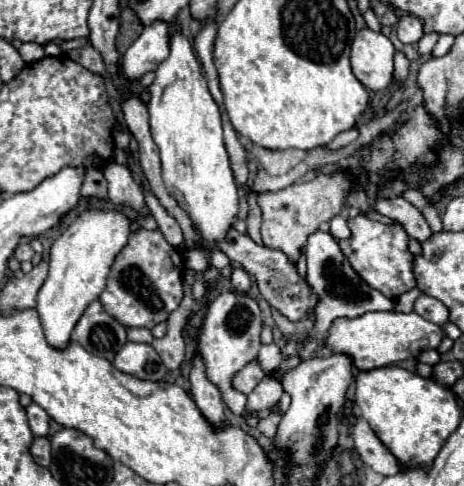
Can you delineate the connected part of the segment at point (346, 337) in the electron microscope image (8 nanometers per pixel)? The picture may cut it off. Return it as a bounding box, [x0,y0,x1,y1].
[325,313,443,371]

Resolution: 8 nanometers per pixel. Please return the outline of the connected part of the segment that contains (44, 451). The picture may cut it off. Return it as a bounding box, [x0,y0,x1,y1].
[31,437,51,467]

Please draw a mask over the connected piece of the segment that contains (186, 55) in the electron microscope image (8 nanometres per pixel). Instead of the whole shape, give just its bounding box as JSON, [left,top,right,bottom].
[147,23,239,241]

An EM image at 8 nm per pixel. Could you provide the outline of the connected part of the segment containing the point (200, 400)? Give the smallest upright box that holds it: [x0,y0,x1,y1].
[191,353,227,429]

